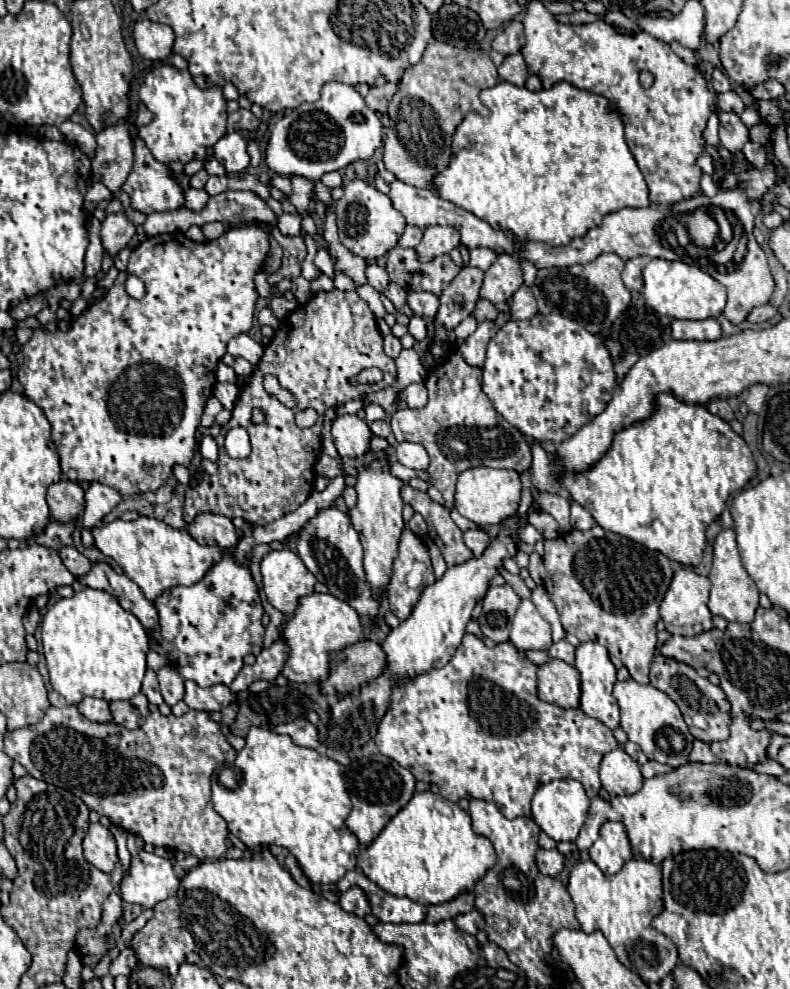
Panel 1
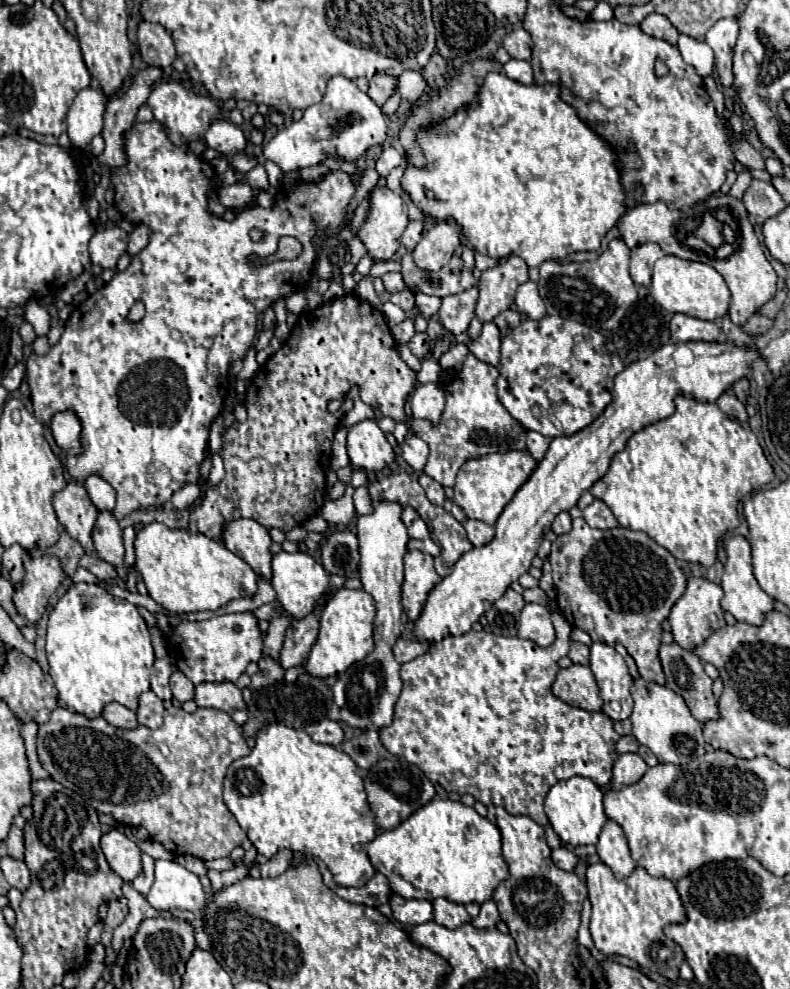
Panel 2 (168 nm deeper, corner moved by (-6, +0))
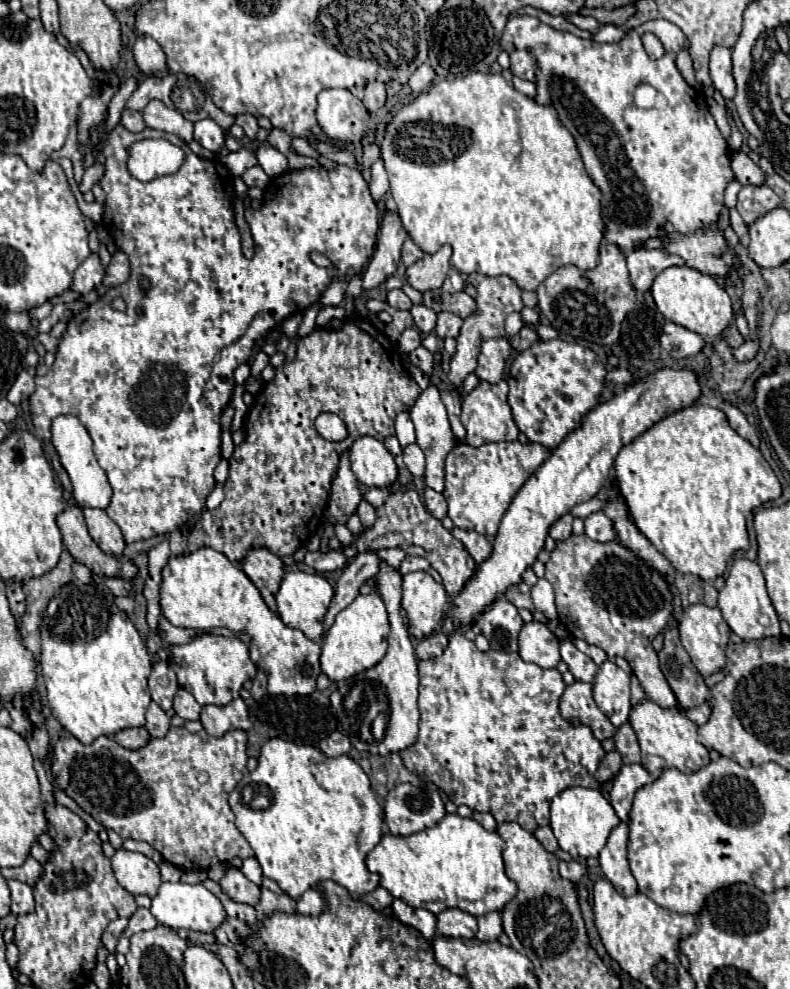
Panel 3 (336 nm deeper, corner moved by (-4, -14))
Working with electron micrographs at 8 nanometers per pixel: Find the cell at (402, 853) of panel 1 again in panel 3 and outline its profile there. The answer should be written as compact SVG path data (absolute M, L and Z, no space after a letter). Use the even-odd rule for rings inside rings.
M446 814L432 828L406 838L386 834L368 854L366 866L380 876L380 886L412 908L438 914L446 908L460 908L472 916L502 910L516 896L516 884L504 874L504 840L484 830L476 820Z

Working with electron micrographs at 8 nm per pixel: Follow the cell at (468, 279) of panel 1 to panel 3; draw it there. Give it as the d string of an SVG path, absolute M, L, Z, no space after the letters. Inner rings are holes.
M440 312L438 314L438 324L436 324L436 334L440 338L458 338L460 328L462 328L462 318L452 314L452 312Z

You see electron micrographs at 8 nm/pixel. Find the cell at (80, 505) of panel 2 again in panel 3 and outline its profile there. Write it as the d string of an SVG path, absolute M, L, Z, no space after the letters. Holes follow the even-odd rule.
M68 506L62 514L58 514L56 524L58 524L60 532L62 532L62 542L64 542L64 546L68 548L68 552L74 556L74 560L80 562L80 564L84 564L86 568L90 568L94 574L98 574L98 576L122 576L122 578L126 578L126 580L130 580L130 578L136 574L136 566L134 566L128 558L118 560L118 558L114 558L114 556L106 556L106 554L96 546L96 542L90 538L88 530L86 530L84 512L82 512L80 506Z

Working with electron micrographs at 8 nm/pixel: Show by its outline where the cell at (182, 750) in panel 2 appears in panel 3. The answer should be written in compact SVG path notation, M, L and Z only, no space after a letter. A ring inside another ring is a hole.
M170 728L164 738L152 738L144 748L128 750L116 744L110 736L98 736L92 744L82 744L76 736L60 736L50 746L52 782L66 792L84 812L98 824L114 830L124 840L142 840L154 846L166 862L188 872L208 870L218 862L252 856L246 838L234 826L234 814L228 806L228 794L234 784L246 776L246 732L230 730L222 738L210 736L206 730L188 732L186 728Z

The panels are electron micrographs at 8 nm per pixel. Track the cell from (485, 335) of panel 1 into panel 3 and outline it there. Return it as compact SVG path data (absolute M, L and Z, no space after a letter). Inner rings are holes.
M490 338L482 344L482 352L478 356L476 376L490 384L496 384L504 376L504 366L510 356L510 344L504 338Z

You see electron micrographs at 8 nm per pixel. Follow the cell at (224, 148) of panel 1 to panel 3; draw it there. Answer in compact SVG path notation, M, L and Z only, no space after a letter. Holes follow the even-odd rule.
M210 118L194 124L194 140L206 150L218 154L224 148L224 130Z

